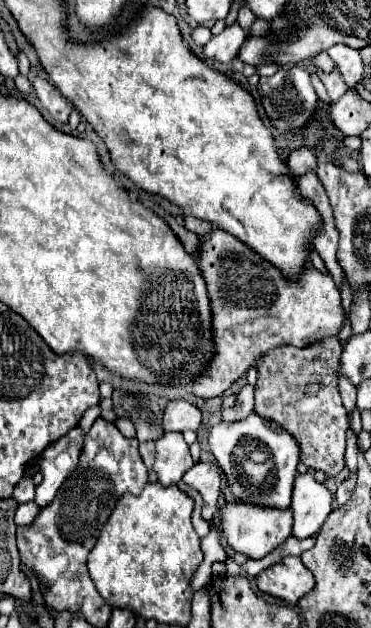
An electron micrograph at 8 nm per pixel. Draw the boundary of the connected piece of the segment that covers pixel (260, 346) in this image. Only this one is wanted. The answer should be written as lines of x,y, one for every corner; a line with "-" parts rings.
213,228
211,234
203,238
201,256
199,256
199,268
205,278
209,298
213,304
213,332
215,332
215,358
207,372
197,378
193,384
193,392
199,398
215,398
221,396
235,380
239,380
249,368
255,368
261,354
277,348
277,346
297,346
305,348
309,344
315,344
329,336
339,336
347,314
341,306
341,294
337,284
331,276
325,276
317,272
311,264
303,272
301,280
285,280
279,270
275,270
267,260
263,260
259,254
249,250
243,242
239,242
235,236

